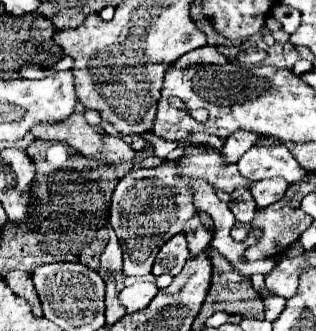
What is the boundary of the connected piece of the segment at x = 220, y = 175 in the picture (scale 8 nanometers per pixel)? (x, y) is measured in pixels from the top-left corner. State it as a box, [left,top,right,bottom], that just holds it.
[110,147,250,277]

